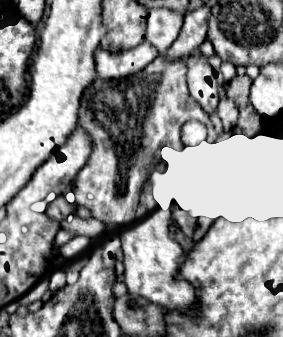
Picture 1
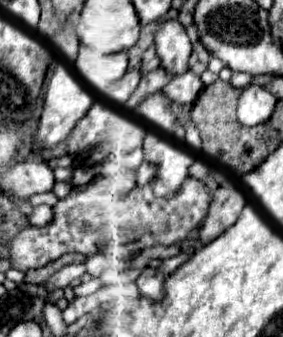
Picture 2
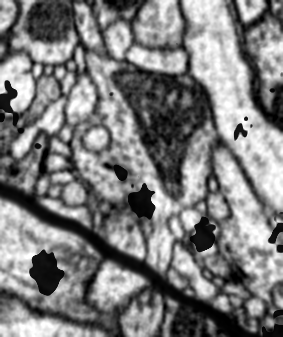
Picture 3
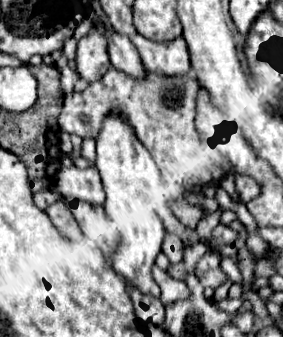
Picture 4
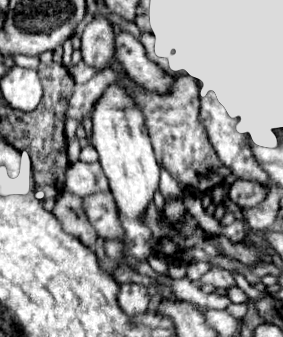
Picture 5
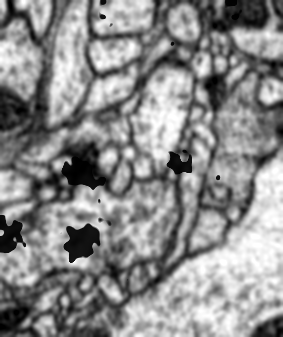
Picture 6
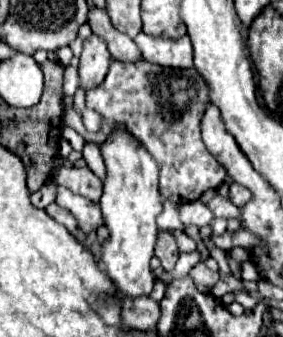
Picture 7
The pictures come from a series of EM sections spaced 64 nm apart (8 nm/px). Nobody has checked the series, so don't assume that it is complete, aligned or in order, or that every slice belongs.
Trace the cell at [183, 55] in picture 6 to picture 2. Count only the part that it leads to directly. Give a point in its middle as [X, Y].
[156, 80]

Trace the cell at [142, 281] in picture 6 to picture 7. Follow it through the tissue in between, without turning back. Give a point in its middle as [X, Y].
[142, 314]

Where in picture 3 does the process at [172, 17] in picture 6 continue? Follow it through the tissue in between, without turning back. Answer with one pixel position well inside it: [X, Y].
[82, 104]

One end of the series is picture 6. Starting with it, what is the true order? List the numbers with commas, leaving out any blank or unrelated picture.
6, 2, 5, 4, 7, 1, 3

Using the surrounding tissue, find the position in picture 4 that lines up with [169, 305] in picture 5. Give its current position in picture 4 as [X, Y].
[177, 312]

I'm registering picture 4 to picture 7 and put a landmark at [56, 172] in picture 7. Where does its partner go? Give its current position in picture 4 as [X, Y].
[54, 173]

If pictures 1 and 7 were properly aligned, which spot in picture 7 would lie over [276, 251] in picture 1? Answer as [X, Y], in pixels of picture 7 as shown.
[8, 257]

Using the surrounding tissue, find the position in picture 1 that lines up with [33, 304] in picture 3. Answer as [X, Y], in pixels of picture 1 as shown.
[260, 312]

